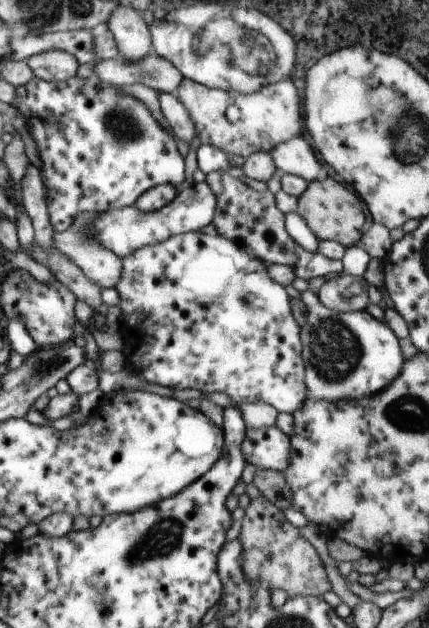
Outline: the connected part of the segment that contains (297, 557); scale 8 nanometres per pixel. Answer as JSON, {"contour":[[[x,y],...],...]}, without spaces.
{"contour":[[[266,497],[250,501],[244,511],[242,528],[238,537],[242,544],[242,572],[250,582],[266,582],[269,592],[282,588],[289,598],[298,594],[322,597],[332,589],[323,560],[317,549],[302,536],[296,526],[286,520],[285,514]]]}

